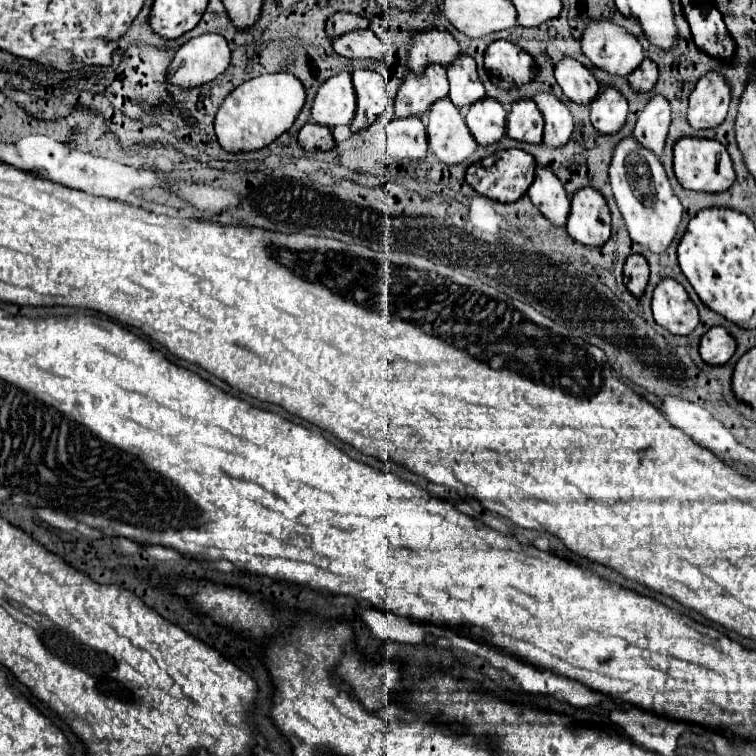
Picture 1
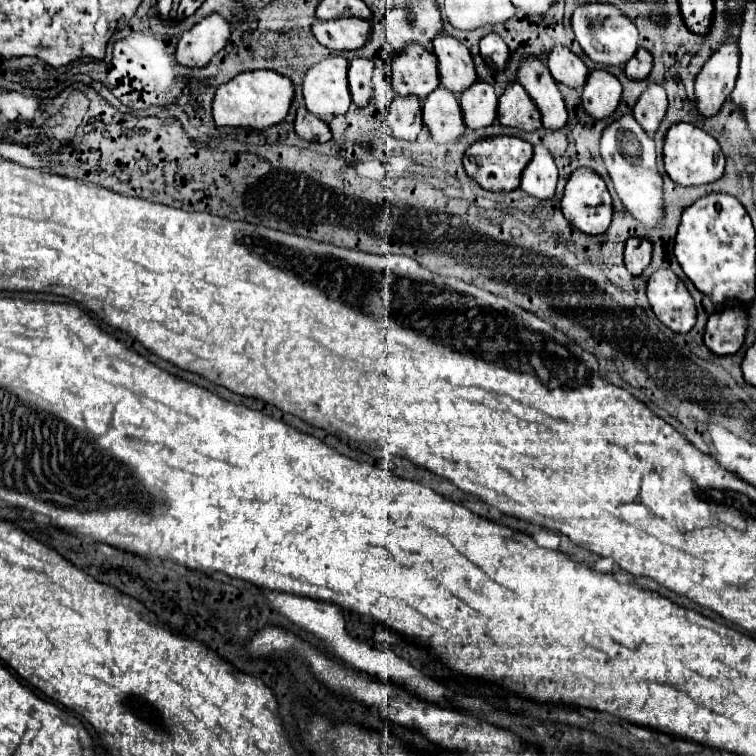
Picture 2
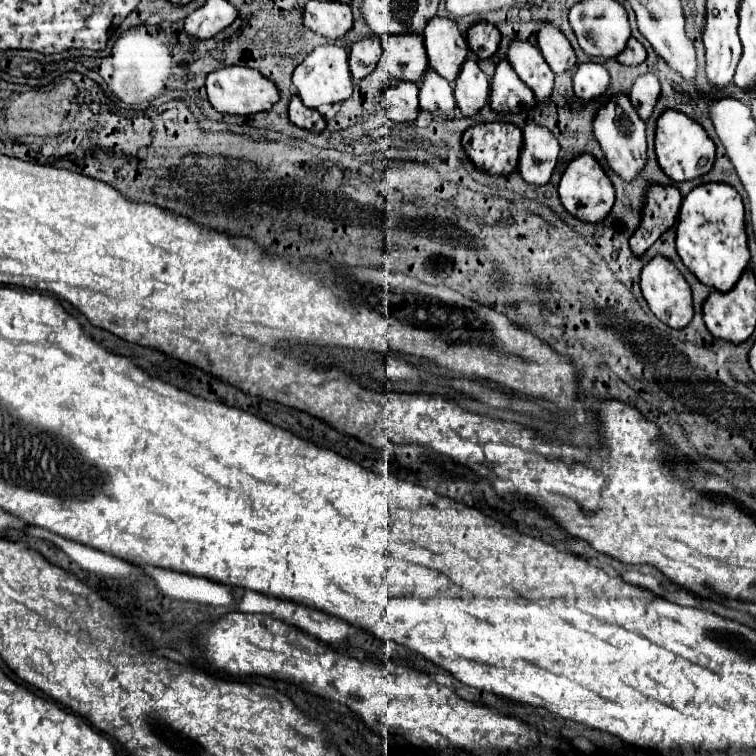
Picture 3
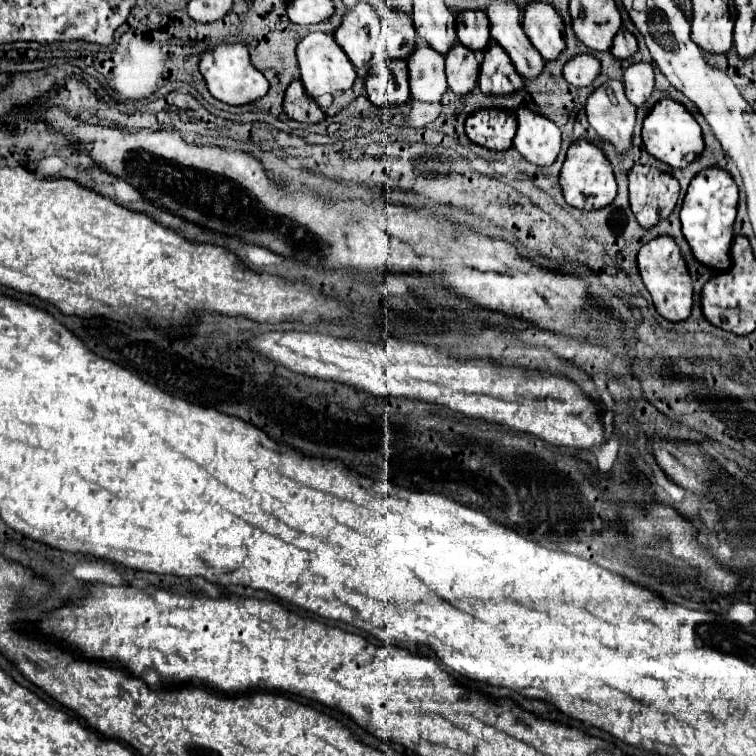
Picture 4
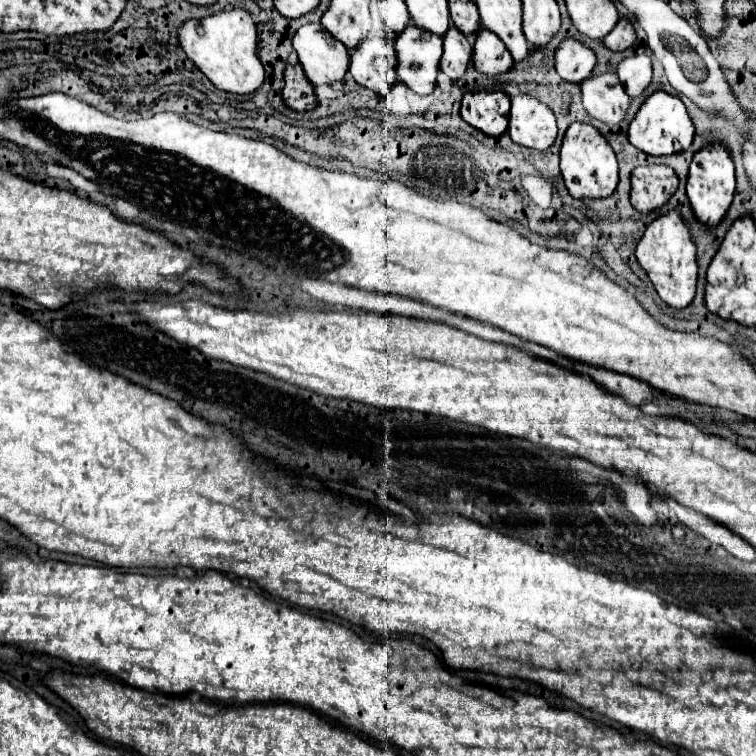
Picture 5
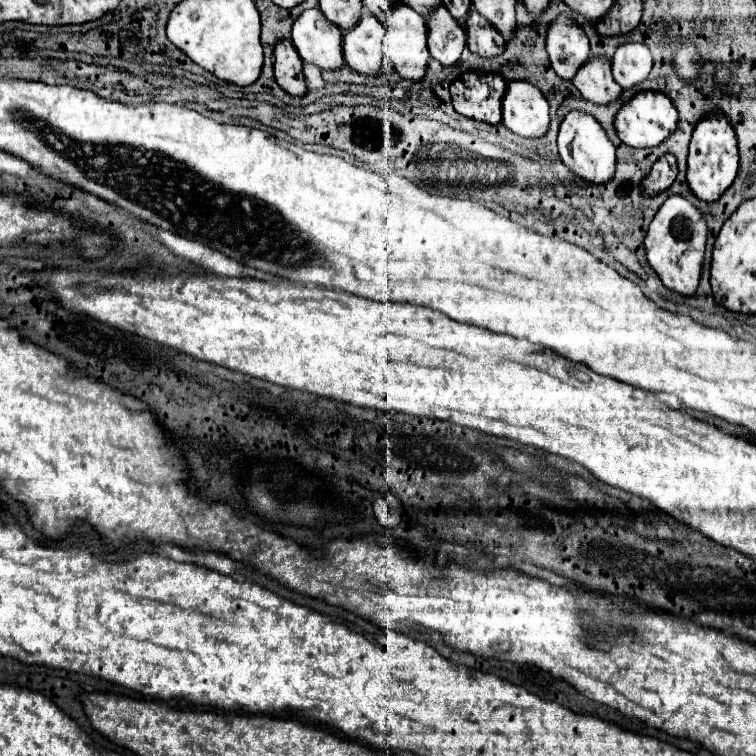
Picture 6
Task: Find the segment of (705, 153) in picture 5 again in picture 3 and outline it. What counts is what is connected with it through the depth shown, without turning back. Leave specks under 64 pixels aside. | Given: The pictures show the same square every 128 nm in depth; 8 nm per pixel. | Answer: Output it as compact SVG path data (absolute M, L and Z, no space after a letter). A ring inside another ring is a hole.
M710 182L702 188L706 188L706 194L700 194L700 188L694 188L682 200L676 226L676 250L702 284L728 292L750 262L744 232L744 204L738 190L730 184Z

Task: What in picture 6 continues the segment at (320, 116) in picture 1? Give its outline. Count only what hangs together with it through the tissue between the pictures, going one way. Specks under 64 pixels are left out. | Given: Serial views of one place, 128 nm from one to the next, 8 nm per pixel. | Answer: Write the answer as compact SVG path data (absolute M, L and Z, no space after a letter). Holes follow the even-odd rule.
M320 8L304 10L294 20L292 44L302 60L324 70L336 70L344 64L342 32L320 12Z

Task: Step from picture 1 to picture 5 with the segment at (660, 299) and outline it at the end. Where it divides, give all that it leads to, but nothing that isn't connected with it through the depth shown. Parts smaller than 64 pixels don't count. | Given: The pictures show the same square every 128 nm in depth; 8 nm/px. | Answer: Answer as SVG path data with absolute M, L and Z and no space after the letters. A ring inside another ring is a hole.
M668 210L660 214L652 224L648 224L642 240L638 242L636 258L640 266L646 270L646 274L650 276L658 296L666 304L682 310L692 302L696 294L696 278L698 278L696 244L692 240L688 224L684 222L678 210Z

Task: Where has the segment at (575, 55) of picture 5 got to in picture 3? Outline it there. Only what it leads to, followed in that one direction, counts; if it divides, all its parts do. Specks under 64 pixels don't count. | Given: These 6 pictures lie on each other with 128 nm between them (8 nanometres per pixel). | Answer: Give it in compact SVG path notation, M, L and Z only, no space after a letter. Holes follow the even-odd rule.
M584 62L584 64L578 64L572 76L572 84L574 84L576 96L580 96L582 100L592 100L602 92L606 92L610 84L610 76L602 64Z

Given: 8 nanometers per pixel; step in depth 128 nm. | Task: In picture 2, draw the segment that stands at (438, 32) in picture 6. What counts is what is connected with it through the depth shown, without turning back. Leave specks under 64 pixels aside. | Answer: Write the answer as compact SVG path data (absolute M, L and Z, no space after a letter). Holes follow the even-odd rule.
M478 78L464 96L460 96L460 108L466 126L470 128L482 128L494 122L496 118L496 104L498 104L498 94L494 86L482 78Z

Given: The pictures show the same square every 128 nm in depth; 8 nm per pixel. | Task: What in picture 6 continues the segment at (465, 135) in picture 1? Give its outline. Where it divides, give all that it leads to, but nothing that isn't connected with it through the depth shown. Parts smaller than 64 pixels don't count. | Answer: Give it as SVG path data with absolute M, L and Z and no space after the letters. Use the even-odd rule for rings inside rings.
M398 2L396 8L392 8L392 12L388 14L384 28L386 28L386 36L384 36L384 42L382 42L384 56L396 66L398 74L406 80L424 78L424 68L428 64L428 58L430 58L430 52L428 52L428 46L426 46L424 16L420 16L418 12L412 12L412 8L408 8L404 2Z

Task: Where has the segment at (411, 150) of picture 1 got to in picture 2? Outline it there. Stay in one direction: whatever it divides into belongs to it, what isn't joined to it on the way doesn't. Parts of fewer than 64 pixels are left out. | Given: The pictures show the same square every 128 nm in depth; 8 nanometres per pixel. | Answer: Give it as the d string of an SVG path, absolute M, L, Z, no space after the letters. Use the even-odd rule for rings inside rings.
M394 96L390 104L390 118L392 120L386 120L390 132L400 140L412 142L422 126L422 102L416 100L416 96L410 96L410 100L400 100L400 96Z

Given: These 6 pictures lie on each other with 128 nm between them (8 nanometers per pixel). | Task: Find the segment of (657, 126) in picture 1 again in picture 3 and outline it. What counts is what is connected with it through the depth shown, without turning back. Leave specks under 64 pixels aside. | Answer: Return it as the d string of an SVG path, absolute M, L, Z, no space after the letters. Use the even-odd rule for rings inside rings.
M650 72L638 76L630 88L630 102L642 120L648 120L652 116L658 96L660 96L660 82Z

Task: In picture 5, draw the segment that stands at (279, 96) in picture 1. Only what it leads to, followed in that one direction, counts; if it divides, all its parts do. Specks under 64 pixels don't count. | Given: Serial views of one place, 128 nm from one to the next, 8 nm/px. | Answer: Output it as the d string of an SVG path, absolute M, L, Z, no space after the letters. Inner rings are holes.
M244 8L220 10L214 16L186 20L178 28L178 42L186 56L206 74L206 78L224 92L250 94L264 82L264 68L260 64L260 58L256 56L256 22Z

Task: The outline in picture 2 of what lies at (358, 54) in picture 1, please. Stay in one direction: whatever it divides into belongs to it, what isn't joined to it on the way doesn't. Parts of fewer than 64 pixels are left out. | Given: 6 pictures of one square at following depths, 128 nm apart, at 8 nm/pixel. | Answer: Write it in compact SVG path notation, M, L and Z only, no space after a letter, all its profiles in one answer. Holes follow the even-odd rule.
M344 16L340 20L320 20L312 24L316 40L330 50L356 50L362 48L370 32L370 22L354 16Z

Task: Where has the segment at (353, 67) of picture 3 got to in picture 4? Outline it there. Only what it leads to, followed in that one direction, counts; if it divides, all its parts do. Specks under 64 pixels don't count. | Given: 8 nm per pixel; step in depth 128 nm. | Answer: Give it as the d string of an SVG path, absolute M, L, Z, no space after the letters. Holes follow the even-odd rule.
M358 2L348 8L340 26L334 30L334 40L348 54L354 68L364 68L374 54L380 32L380 18L370 4Z

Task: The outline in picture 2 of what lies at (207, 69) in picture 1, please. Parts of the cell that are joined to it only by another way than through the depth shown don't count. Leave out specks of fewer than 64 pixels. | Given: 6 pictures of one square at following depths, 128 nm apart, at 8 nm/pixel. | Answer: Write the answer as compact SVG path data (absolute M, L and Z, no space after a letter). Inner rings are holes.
M212 12L182 34L176 50L176 60L182 66L204 66L216 52L224 48L228 36L230 36L228 20Z

